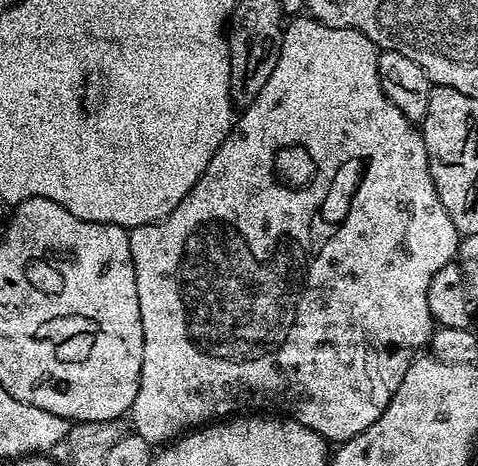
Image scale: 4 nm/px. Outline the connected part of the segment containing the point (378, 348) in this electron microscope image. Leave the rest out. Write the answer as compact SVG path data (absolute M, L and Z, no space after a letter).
M310 16L292 17L286 23L283 31L281 56L277 56L277 68L273 68L273 76L269 76L269 80L265 80L265 88L261 88L261 92L257 92L257 100L253 100L253 104L242 107L241 113L236 117L231 127L229 136L221 144L221 148L217 148L213 160L209 160L209 168L205 168L201 180L197 180L197 184L193 184L189 196L185 196L185 200L181 200L181 204L177 204L177 208L173 208L173 212L169 212L169 216L165 216L162 222L130 227L129 244L133 256L133 268L137 276L137 304L141 308L143 359L141 360L141 380L137 388L137 396L129 411L129 426L146 442L167 444L200 426L218 423L236 412L278 412L280 415L292 418L294 422L300 422L305 428L313 428L313 432L326 438L328 443L348 442L353 436L365 432L365 428L369 428L369 424L373 424L373 420L377 420L381 416L381 412L385 412L389 400L397 392L397 388L401 388L401 380L405 380L405 372L409 372L412 362L422 351L419 349L422 346L424 349L430 343L431 336L437 329L437 323L435 317L429 312L429 280L433 280L433 276L437 276L437 272L441 272L441 268L445 268L445 264L456 261L461 236L457 232L457 228L453 228L453 220L449 220L449 212L445 212L445 208L437 196L437 188L433 184L433 176L429 172L429 156L425 152L425 140L420 127L406 118L401 112L401 108L397 108L397 104L393 104L381 88L381 80L379 79L380 53L381 51L375 42L369 40L369 36L365 36L361 32L349 28L326 26Z

